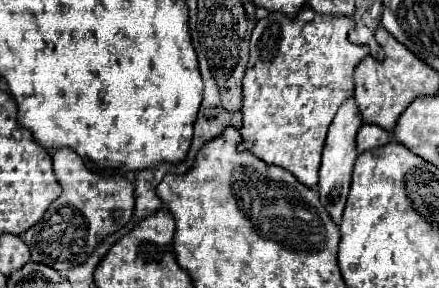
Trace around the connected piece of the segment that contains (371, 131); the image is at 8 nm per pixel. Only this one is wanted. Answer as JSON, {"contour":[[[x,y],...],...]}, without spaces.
{"contour":[[[364,123],[356,135],[356,149],[358,149],[358,153],[364,153],[370,149],[382,147],[388,141],[390,141],[390,133],[386,133],[384,129],[378,129],[378,125]]]}

